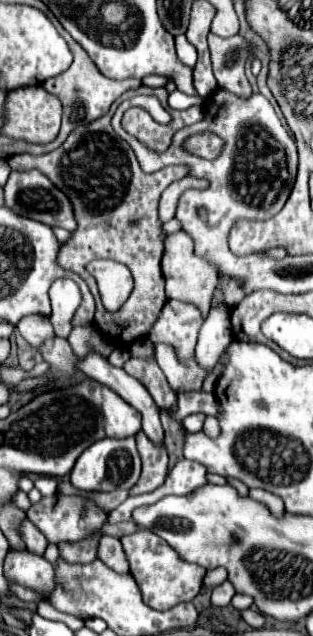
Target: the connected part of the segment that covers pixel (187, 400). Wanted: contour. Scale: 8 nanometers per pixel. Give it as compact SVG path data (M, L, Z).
M204 391L178 393L178 409L176 412L168 414L170 419L180 424L184 417L190 413L196 413L196 411L218 417L220 405L218 405L214 393L204 393Z

